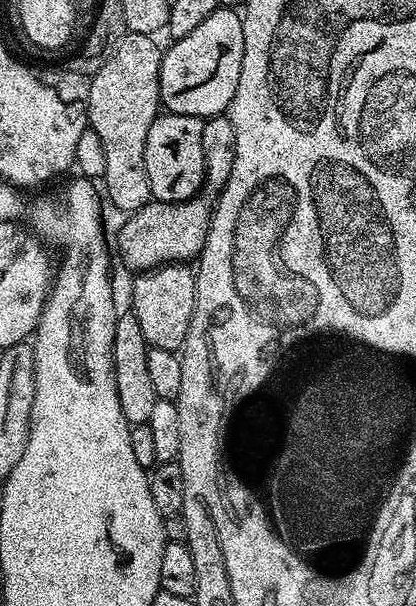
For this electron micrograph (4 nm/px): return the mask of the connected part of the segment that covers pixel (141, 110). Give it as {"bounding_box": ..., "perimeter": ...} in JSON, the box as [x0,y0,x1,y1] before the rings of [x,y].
{"bounding_box":[86,33,164,213],"perimeter":[[[129,33],[118,41],[118,45],[104,58],[104,64],[91,75],[92,84],[86,102],[86,123],[91,131],[98,133],[106,153],[106,173],[102,180],[103,194],[123,213],[142,209],[153,202],[150,193],[150,177],[146,177],[146,133],[154,125],[157,115],[161,114],[160,66],[164,51],[156,44],[157,40],[142,33]]]}

